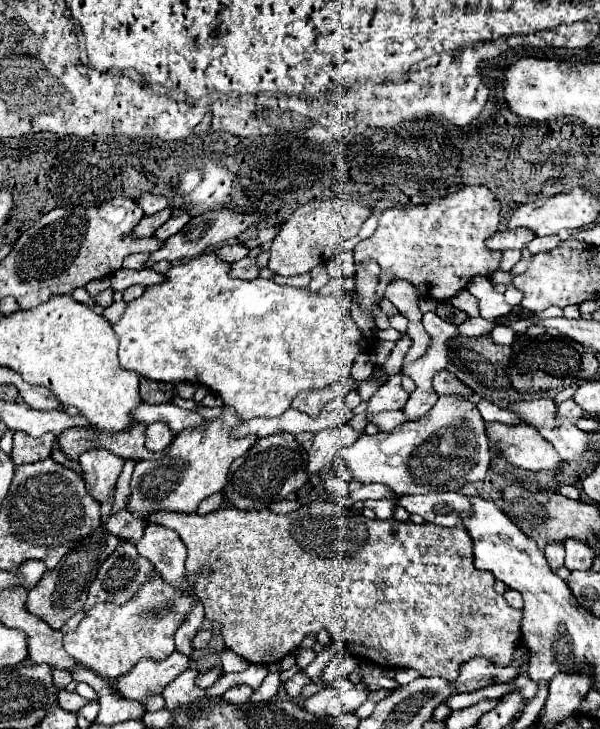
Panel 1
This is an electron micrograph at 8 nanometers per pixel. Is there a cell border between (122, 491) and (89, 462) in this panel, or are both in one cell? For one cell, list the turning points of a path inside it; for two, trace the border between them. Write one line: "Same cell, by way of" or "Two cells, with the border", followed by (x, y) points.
Two cells, with the border (113, 498), (113, 492), (117, 480), (119, 479), (120, 473), (122, 473), (122, 471), (124, 470), (125, 460)

